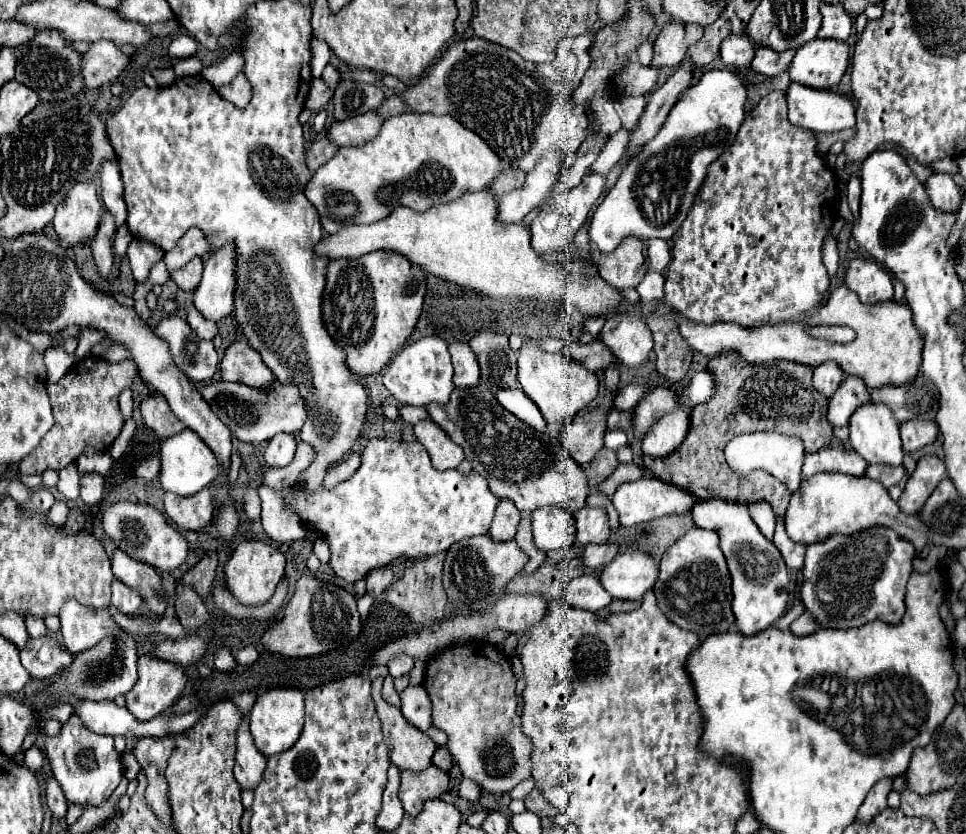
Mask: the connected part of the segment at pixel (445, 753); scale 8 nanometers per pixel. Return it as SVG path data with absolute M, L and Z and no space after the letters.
M438 747L436 753L434 753L434 757L432 757L432 765L440 767L440 769L444 769L444 771L450 771L452 763L454 763L454 761L452 761L450 751L448 751L446 747Z

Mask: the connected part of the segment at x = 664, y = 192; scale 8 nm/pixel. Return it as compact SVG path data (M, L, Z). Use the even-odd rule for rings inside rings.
M722 69L722 71L706 71L706 73L704 73L704 75L700 77L700 81L698 81L696 85L692 85L692 87L688 87L688 89L686 89L686 91L682 93L682 97L680 97L680 101L678 101L678 103L676 103L676 105L674 105L674 107L670 109L670 115L668 115L668 119L666 119L666 123L664 123L664 127L662 127L662 129L658 131L658 135L656 135L656 137L654 137L654 139L652 139L652 141L650 141L650 143L648 143L648 145L644 147L644 151L642 151L642 153L640 153L638 157L634 157L634 159L632 159L632 161L630 161L630 163L628 163L628 165L624 167L624 171L622 171L622 175L618 177L618 181L616 181L616 185L614 185L614 187L612 187L612 189L608 191L608 195L606 195L606 197L604 197L604 201L602 201L602 203L598 205L598 209L596 209L596 213L592 215L592 223L590 223L590 241L592 241L594 245L596 245L596 249L600 249L602 253L610 253L610 251L614 251L614 249L618 247L618 243L620 243L620 241L622 241L622 239L624 239L626 235L636 235L636 237L640 237L640 239L644 239L644 241L646 241L646 239L664 239L664 241L670 241L670 239L672 239L672 235L674 235L674 233L676 233L676 231L680 229L680 225L682 225L682 221L684 221L684 217L688 215L688 211L690 211L690 207L692 207L692 203L696 201L696 195L698 195L698 191L700 191L700 185L704 183L704 179L706 179L706 175L708 175L708 167L710 167L710 165L712 165L712 163L714 163L714 161L716 161L716 159L718 159L718 157L720 157L720 155L722 155L722 153L724 153L724 151L726 151L726 149L728 149L728 147L730 147L730 145L734 143L734 137L736 137L736 133L738 133L738 129L740 129L740 125L742 125L742 121L746 119L746 101L748 101L748 91L746 91L746 87L744 87L744 85L742 85L742 81L740 81L740 79L738 79L738 77L734 75L734 73L730 73L728 69ZM654 171L656 171L656 197L652 199L652 197L648 197L648 195L646 195L646 191L644 191L644 189L646 189L646 187L648 187L648 183L652 181L652 177L650 177L650 175L652 175Z

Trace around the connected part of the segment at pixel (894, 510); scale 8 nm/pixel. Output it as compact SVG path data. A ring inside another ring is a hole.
M820 473L802 481L800 489L793 493L784 517L786 533L798 543L822 543L832 535L852 535L854 531L864 531L868 527L890 527L900 537L908 539L916 551L920 551L928 541L928 531L916 515L906 515L900 511L898 503L890 499L888 491L866 477L852 477L844 473Z

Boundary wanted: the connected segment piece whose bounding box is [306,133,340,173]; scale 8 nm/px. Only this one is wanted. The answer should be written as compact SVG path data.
M326 133L318 135L316 141L310 145L310 149L308 149L308 153L306 153L308 169L310 169L312 173L318 171L318 167L322 167L328 159L332 159L332 155L336 155L338 149L340 149L340 147L336 147L336 143L332 143Z

